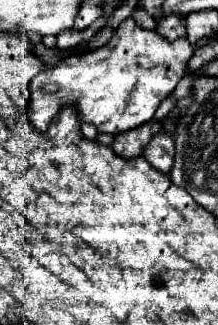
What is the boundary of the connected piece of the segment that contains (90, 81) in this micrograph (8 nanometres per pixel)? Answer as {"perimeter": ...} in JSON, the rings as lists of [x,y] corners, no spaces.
{"perimeter":[[[127,17],[107,45],[81,55],[65,55],[31,79],[31,97],[27,105],[29,123],[37,131],[47,131],[53,117],[57,117],[65,105],[73,105],[77,109],[77,119],[95,125],[99,133],[117,135],[135,129],[151,121],[159,103],[173,93],[187,71],[193,49],[195,47],[187,39],[167,41],[155,31],[141,29]]]}

